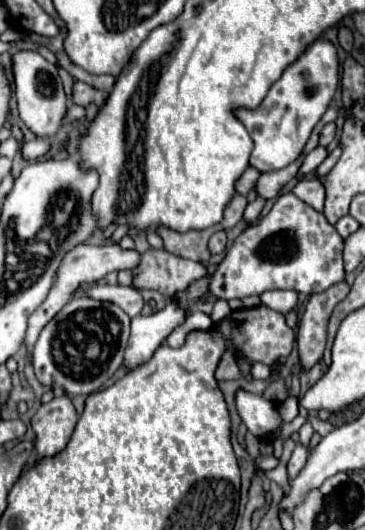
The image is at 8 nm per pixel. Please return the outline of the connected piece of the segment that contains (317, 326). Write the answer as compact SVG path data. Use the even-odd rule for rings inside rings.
M343 281L343 283L329 287L323 293L311 295L307 309L299 321L299 329L297 329L299 359L305 369L321 361L325 343L327 343L327 323L329 323L331 311L339 301L347 297L347 293L349 293L349 285Z

